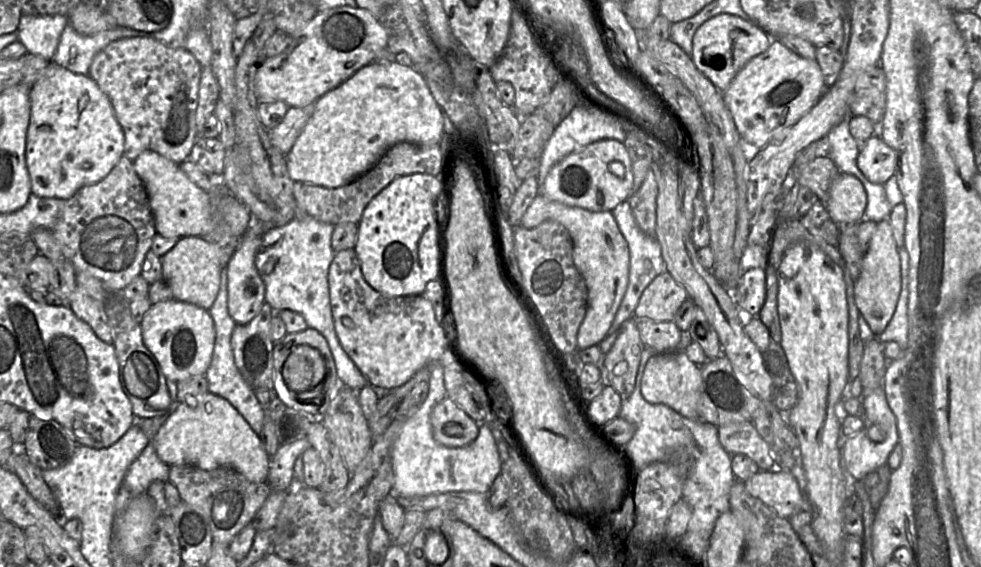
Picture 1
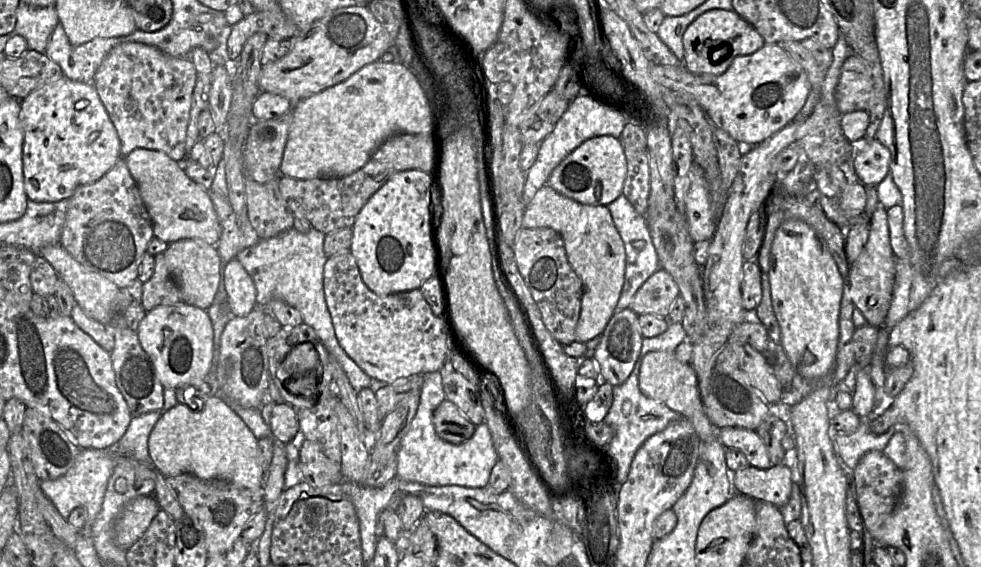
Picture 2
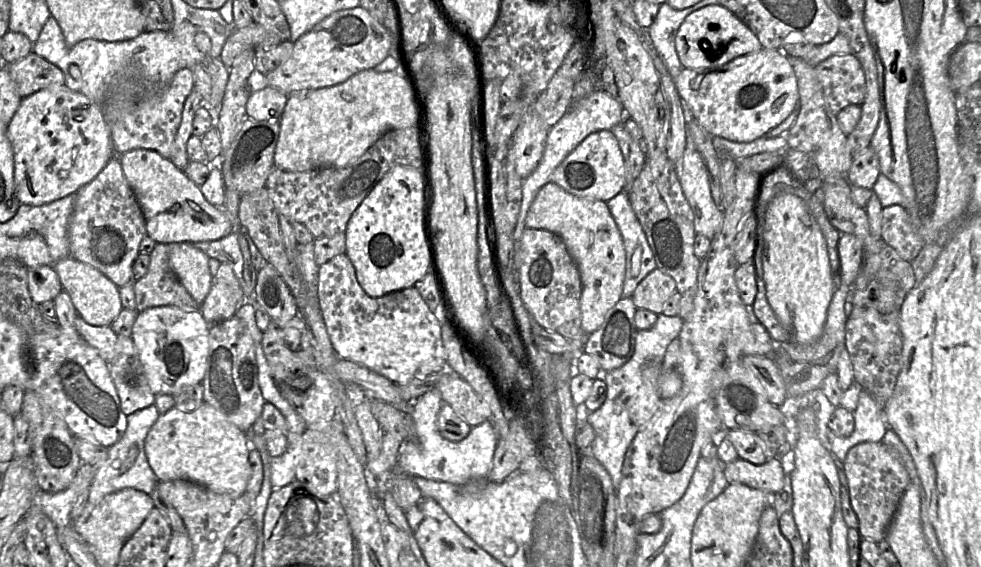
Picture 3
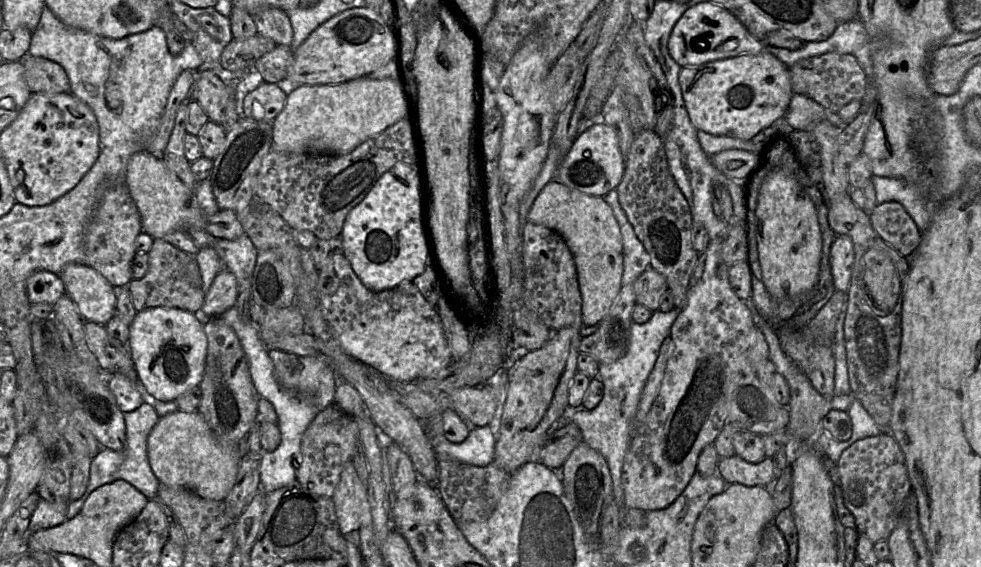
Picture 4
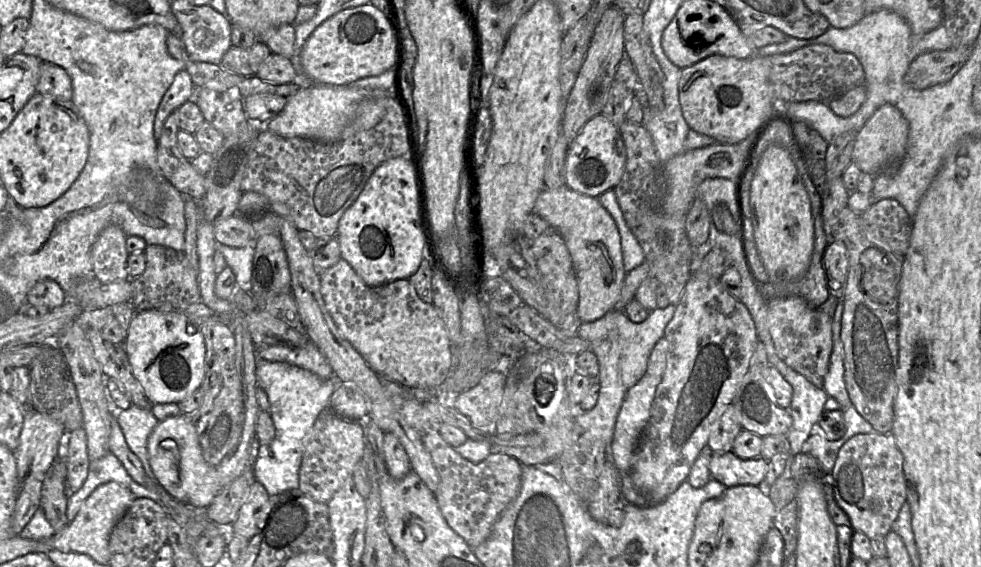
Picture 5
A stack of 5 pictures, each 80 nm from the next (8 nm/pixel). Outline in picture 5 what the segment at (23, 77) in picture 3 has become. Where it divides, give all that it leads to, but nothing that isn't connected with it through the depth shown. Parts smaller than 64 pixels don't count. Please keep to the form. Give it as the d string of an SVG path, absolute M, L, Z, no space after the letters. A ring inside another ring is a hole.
M41 61L36 92L62 100L72 100L72 80L62 67Z

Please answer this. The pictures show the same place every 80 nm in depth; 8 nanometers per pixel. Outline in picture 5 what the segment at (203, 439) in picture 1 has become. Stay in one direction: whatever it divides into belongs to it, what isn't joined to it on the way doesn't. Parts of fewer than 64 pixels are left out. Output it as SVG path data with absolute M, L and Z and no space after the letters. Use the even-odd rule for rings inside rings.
M179 414L159 421L148 437L148 459L156 480L178 500L206 508L223 489L216 467L203 458L189 416Z

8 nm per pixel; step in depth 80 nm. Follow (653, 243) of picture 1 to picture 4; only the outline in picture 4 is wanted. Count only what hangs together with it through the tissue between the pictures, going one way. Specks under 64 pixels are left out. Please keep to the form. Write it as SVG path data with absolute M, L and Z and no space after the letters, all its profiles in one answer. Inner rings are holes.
M616 189L609 191L603 199L610 206L621 232L623 246L623 275L621 284L622 286L633 284L650 267L651 258L627 219L619 203Z

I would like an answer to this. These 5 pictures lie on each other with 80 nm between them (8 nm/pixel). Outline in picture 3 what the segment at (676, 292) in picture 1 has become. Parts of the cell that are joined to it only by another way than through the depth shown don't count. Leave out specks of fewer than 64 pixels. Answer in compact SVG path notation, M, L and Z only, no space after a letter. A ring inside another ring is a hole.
M660 269L651 271L636 287L632 296L637 308L663 313L665 301L676 292L674 279Z

